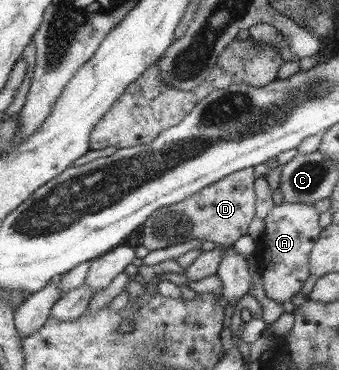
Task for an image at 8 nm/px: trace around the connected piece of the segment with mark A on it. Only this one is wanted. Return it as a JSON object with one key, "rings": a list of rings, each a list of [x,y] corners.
{"rings":[[[281,202],[274,205],[262,219],[263,233],[255,240],[254,259],[256,260],[265,297],[277,304],[290,301],[301,291],[310,272],[310,252],[318,242],[319,225],[317,211],[310,203]]]}

